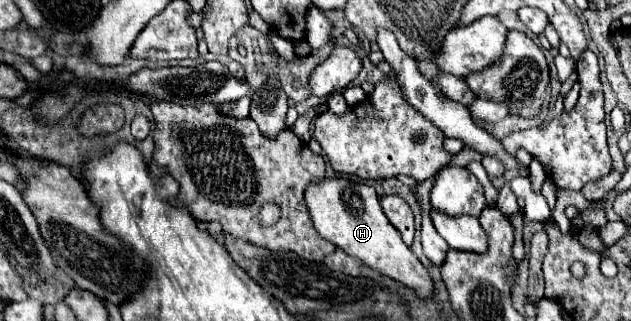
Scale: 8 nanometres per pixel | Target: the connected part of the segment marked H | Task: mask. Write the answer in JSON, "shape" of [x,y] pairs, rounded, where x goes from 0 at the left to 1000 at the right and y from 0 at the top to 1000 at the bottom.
{"shape":[[[515,555],[509,567],[496,567],[483,598],[483,629],[493,667],[493,685],[502,723],[540,773],[547,791],[556,791],[572,822],[591,835],[604,860],[613,860],[626,879],[651,897],[667,935],[686,928],[686,866],[680,841],[664,816],[664,804],[651,785],[645,760],[639,760],[626,704],[613,685],[604,654],[594,586],[559,567],[553,555]]]}

